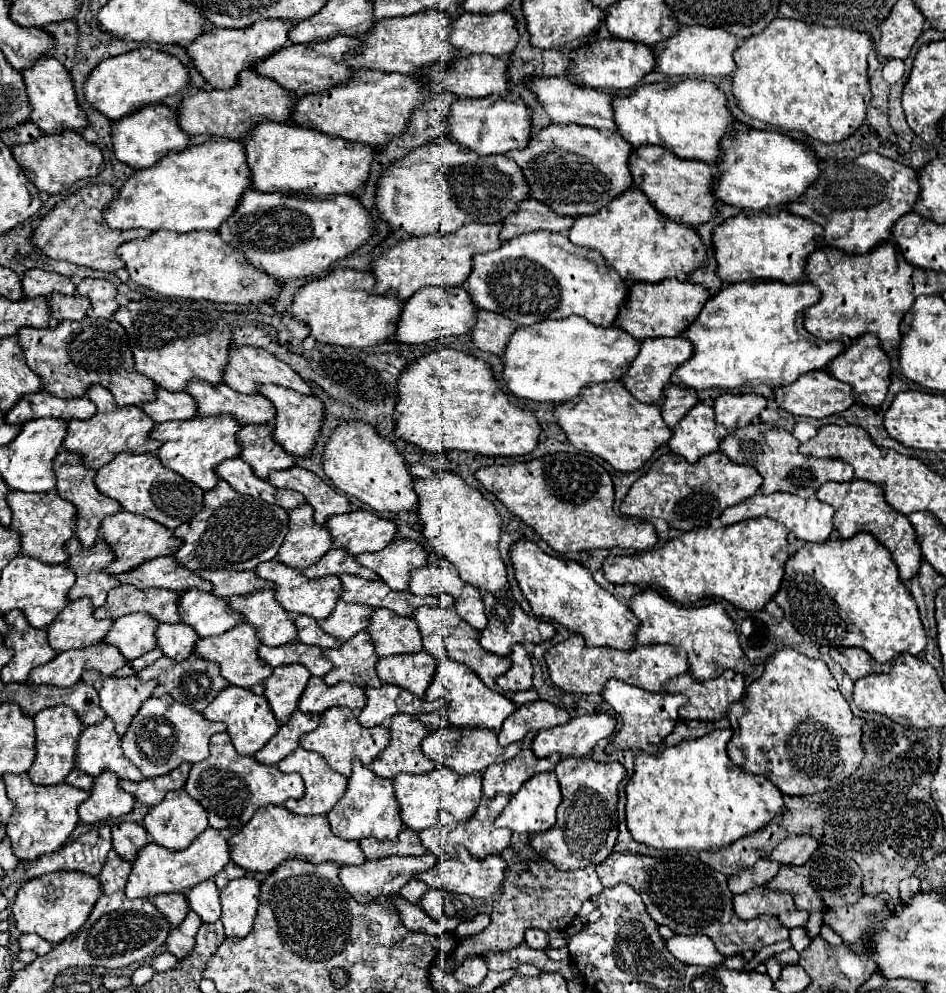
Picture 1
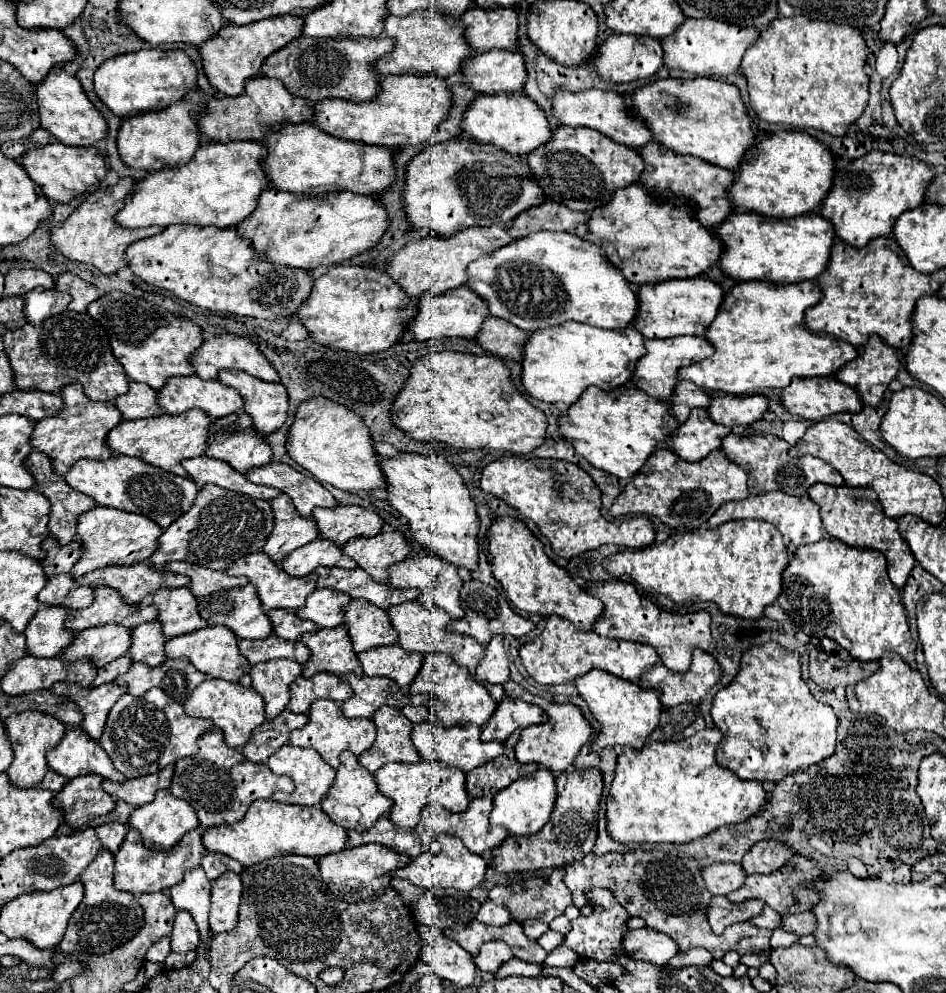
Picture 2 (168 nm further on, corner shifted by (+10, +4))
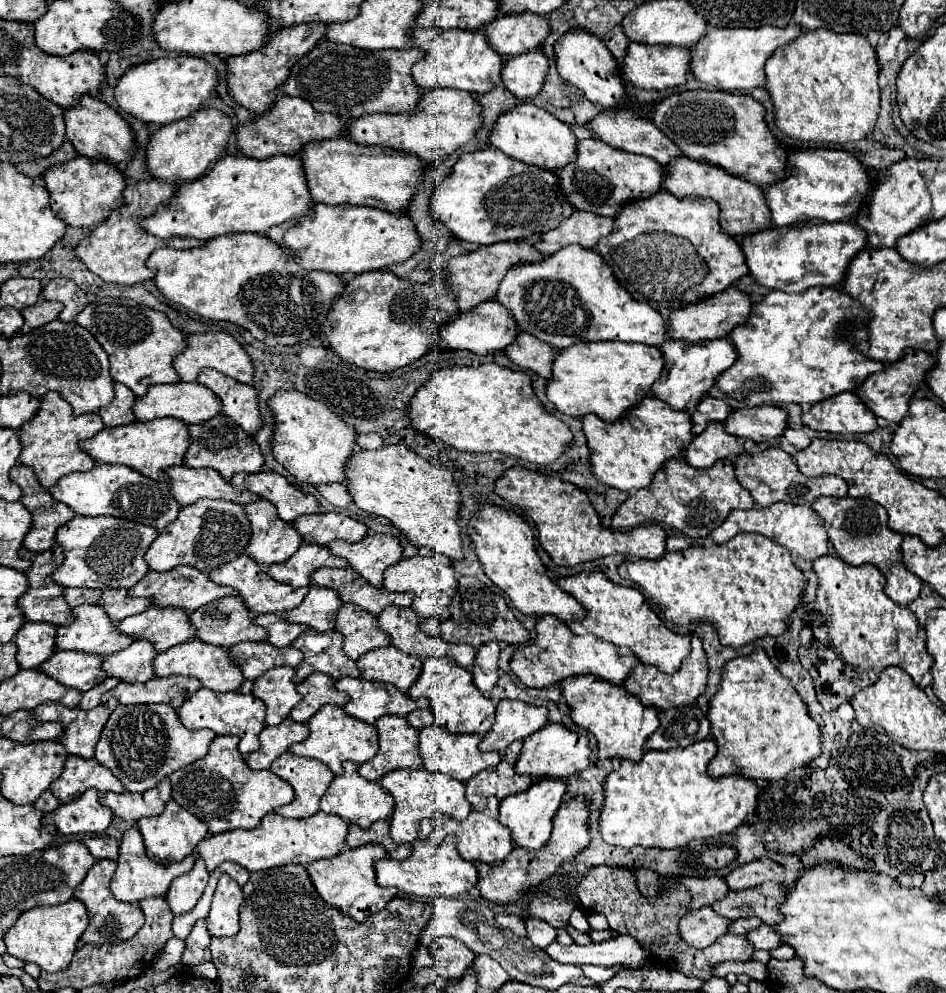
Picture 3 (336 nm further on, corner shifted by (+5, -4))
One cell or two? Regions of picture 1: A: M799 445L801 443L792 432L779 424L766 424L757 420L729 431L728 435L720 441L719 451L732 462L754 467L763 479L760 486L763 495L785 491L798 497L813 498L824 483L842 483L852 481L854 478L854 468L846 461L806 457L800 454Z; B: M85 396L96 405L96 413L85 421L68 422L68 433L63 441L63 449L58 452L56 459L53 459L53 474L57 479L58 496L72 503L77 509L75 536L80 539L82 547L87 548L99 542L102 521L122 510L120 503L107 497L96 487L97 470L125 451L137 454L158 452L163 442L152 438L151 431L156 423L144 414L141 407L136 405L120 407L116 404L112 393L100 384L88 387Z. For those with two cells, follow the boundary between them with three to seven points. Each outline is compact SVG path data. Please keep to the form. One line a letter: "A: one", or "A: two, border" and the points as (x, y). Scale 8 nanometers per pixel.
A: one
B: two, border (63, 449), (77, 452), (87, 467), (96, 470)

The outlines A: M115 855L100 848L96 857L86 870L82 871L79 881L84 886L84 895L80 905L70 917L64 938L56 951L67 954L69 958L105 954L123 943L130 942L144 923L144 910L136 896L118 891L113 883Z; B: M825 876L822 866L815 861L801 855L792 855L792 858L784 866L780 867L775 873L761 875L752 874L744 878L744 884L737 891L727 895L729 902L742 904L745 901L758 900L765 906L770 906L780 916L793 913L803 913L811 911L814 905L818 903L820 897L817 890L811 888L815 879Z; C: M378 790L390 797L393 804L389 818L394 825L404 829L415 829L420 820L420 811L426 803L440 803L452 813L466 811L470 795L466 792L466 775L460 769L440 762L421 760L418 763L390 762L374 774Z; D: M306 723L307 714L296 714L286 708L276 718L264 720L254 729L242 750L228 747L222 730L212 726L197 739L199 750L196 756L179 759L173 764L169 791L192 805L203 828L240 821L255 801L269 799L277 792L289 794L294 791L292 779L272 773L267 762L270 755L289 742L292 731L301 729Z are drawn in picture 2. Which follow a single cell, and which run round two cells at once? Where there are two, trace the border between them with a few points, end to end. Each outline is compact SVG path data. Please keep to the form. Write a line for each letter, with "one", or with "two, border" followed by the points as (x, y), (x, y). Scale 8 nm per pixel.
A: one
B: one
C: one
D: two, border (242, 750), (243, 755), (248, 760), (266, 764)

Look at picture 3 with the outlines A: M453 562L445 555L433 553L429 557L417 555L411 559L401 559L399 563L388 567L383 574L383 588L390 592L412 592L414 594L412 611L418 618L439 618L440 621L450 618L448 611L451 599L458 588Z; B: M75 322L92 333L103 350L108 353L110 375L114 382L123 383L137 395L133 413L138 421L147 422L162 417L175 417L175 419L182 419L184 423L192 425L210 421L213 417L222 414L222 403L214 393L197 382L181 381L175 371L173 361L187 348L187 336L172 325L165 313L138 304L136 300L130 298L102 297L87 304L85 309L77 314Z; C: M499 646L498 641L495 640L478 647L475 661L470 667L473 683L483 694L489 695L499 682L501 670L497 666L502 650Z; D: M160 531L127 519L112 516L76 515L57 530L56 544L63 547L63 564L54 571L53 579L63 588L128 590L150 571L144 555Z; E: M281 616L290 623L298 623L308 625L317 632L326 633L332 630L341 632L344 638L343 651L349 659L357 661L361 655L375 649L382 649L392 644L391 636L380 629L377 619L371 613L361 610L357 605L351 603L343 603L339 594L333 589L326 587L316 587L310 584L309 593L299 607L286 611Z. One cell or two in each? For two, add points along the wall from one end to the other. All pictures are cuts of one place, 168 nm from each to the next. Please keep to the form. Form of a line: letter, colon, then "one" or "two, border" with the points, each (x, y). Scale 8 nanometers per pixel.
A: one
B: two, border (181, 381), (153, 384), (138, 398)
C: one
D: one
E: two, border (344, 603), (338, 609), (337, 616), (334, 619), (335, 629)

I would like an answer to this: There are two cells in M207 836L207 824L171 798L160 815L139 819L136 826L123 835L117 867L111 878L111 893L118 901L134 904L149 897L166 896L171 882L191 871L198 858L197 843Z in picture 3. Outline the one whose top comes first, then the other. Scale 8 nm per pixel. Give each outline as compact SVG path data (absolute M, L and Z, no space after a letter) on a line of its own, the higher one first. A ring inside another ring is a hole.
M172 798L165 803L160 815L139 819L136 827L141 832L147 856L164 864L182 861L186 855L196 852L197 843L208 836L207 824L179 806Z
M136 826L130 827L120 840L119 857L114 875L111 878L110 891L118 901L134 904L139 904L143 899L149 897L166 896L171 882L178 879L180 875L191 871L197 858L198 854L193 852L179 862L164 864L152 860L146 854L141 832Z

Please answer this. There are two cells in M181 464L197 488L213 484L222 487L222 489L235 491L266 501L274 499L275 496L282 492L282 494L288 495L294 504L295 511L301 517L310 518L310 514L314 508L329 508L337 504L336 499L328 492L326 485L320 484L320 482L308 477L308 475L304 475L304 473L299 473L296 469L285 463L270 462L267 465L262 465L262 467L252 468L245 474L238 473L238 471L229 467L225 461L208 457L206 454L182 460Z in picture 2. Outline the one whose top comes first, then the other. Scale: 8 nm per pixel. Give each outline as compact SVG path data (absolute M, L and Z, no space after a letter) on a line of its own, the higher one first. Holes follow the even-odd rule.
M206 454L182 460L181 464L197 488L213 484L222 487L222 489L266 501L274 499L275 496L281 493L275 487L255 485L255 483L248 481L244 474L238 473L238 471L229 467L225 461L208 457Z
M270 462L262 467L252 468L244 477L255 485L275 487L282 494L288 495L301 517L310 518L314 508L329 508L337 504L326 485L299 473L285 463Z

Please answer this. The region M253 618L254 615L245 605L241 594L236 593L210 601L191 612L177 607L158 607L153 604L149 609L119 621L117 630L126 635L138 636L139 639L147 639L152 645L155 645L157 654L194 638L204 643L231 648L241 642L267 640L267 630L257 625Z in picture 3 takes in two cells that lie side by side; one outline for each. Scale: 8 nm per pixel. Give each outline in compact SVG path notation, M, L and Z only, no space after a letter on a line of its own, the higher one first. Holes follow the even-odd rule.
M234 594L222 599L210 601L195 611L188 612L192 627L196 629L196 639L204 643L234 647L241 642L259 642L267 640L267 630L253 621L254 615L249 611L241 594Z
M154 604L141 613L119 621L117 630L147 639L155 645L157 654L196 638L196 629L192 627L187 610Z

